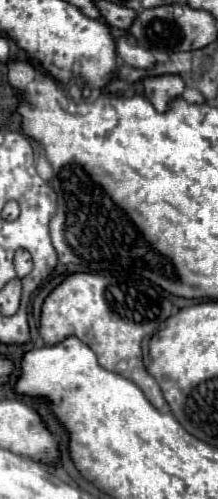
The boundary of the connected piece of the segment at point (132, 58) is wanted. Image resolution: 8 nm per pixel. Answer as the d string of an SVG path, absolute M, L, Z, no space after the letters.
M122 35L120 39L116 39L116 53L118 53L120 61L130 67L150 69L156 63L154 55L148 49L140 47L132 35Z

